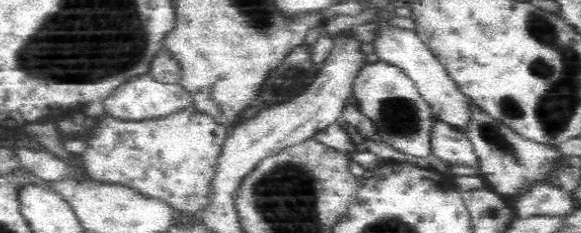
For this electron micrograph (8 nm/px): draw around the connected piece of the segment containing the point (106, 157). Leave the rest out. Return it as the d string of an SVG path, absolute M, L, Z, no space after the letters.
M191 107L149 121L117 121L104 115L98 120L95 133L87 139L88 148L80 157L88 179L125 184L149 196L163 198L178 210L189 212L203 205L221 144L229 132L230 129L217 125L211 117Z

